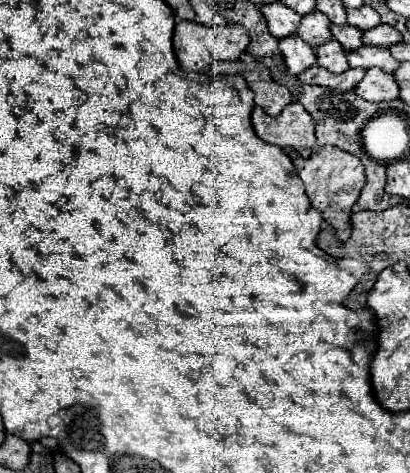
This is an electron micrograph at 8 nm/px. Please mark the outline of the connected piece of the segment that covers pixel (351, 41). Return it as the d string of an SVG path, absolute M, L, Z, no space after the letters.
M332 25L332 37L344 47L344 51L354 51L362 45L362 31L352 25Z

